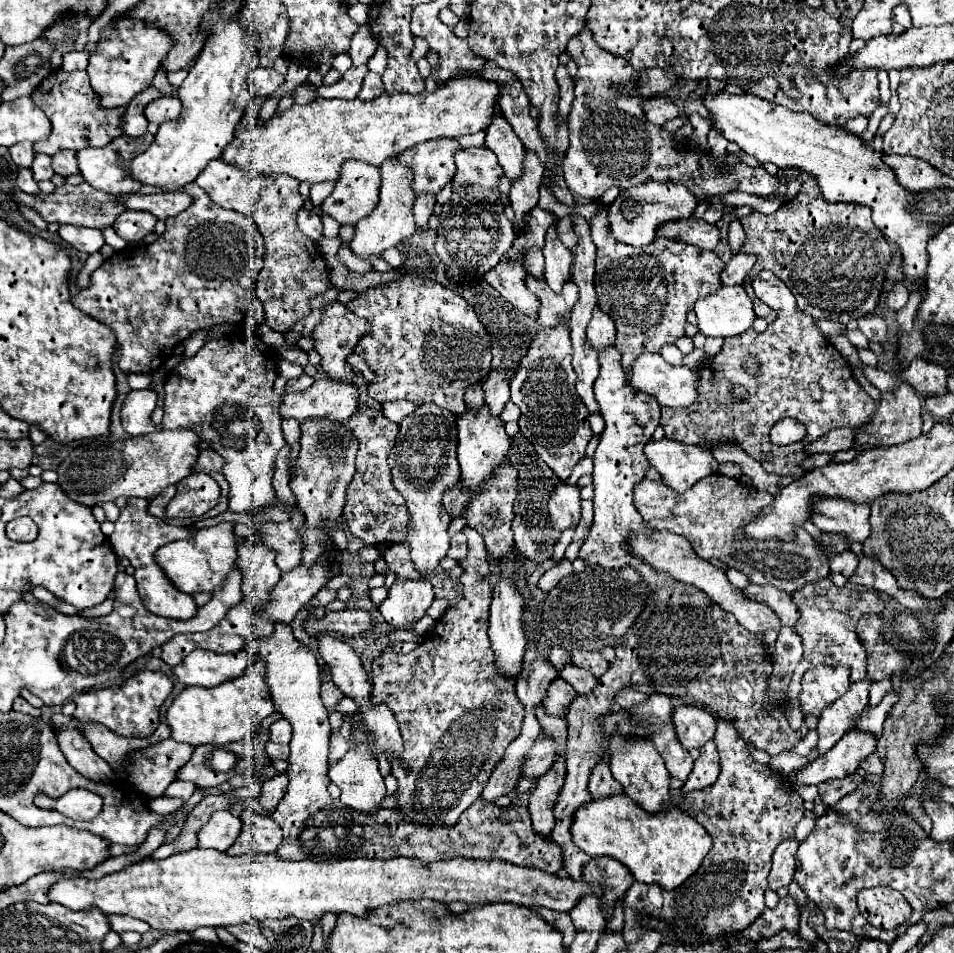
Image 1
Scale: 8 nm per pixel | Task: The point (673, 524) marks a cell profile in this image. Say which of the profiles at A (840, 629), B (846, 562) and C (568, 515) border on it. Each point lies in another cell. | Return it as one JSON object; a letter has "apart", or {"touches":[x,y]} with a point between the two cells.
{"A":{"touches":[809,583]},"B":{"touches":[829,565]},"C":"apart"}

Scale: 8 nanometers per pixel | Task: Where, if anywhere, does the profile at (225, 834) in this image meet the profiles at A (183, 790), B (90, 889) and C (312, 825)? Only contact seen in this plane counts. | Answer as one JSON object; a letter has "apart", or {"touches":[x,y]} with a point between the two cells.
{"A":"apart","B":{"touches":[212,848]},"C":"apart"}

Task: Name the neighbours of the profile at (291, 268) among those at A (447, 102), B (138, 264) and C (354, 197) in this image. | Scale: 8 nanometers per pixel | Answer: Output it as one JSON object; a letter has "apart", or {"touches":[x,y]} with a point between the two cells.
{"A":{"touches":[258,172]},"B":{"touches":[256,229]},"C":"apart"}

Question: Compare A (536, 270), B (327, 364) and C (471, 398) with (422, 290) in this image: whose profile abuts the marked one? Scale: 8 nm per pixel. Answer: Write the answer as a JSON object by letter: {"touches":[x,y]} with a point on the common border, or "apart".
{"A":"apart","B":{"touches":[362,317]},"C":{"touches":[465,393]}}

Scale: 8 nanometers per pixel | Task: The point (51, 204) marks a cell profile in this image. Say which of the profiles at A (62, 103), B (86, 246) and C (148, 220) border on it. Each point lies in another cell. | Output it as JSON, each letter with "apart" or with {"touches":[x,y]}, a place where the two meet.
{"A":"apart","B":{"touches":[81,225]},"C":{"touches":[117,217]}}

